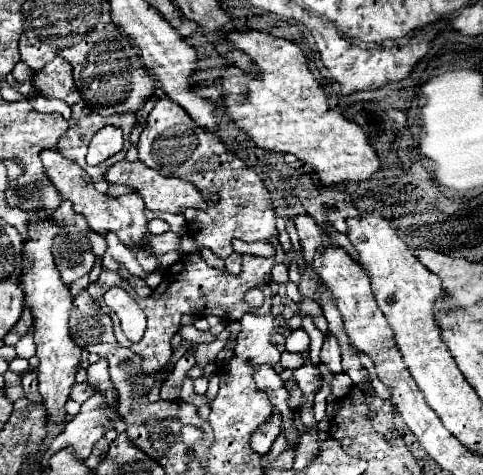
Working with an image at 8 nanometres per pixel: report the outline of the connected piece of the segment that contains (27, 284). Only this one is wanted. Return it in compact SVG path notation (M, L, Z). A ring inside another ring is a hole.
M35 213L35 221L29 223L29 241L23 245L23 277L21 287L25 291L25 303L33 309L35 323L35 343L39 357L39 393L47 405L47 415L59 423L67 423L65 403L75 385L75 375L81 365L81 349L69 337L69 315L71 315L71 293L61 281L61 275L53 263L51 245L57 235L63 233L63 227L55 225L51 219L45 219L41 213Z

